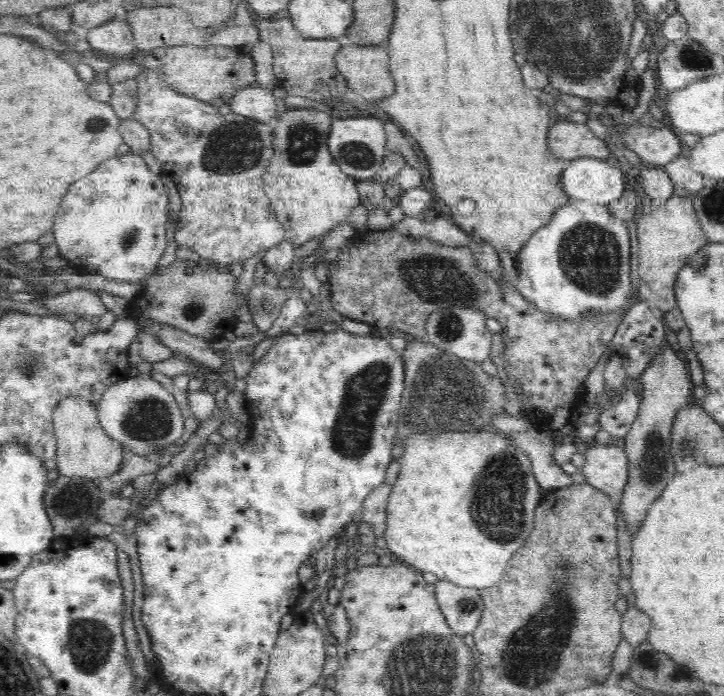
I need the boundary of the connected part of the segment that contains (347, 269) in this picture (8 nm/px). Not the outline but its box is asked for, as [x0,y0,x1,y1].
[328,228,504,340]

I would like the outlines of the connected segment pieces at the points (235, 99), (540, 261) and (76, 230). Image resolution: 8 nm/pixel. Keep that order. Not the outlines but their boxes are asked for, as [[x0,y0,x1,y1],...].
[[229,84,277,123],[515,199,635,322],[51,152,171,283]]

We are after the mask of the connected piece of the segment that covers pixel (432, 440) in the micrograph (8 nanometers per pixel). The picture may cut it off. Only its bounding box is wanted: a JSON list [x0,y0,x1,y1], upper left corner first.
[385,429,541,590]

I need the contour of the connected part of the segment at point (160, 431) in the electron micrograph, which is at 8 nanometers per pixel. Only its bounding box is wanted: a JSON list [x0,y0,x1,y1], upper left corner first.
[97,377,184,454]

